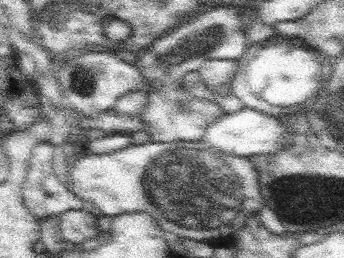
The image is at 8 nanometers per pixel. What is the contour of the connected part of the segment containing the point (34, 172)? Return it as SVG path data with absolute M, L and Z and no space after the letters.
M49 141L40 142L40 144L34 146L34 152L31 153L23 186L24 205L38 220L60 216L70 210L78 211L84 208L82 199L58 180L53 169L53 152L54 146Z

